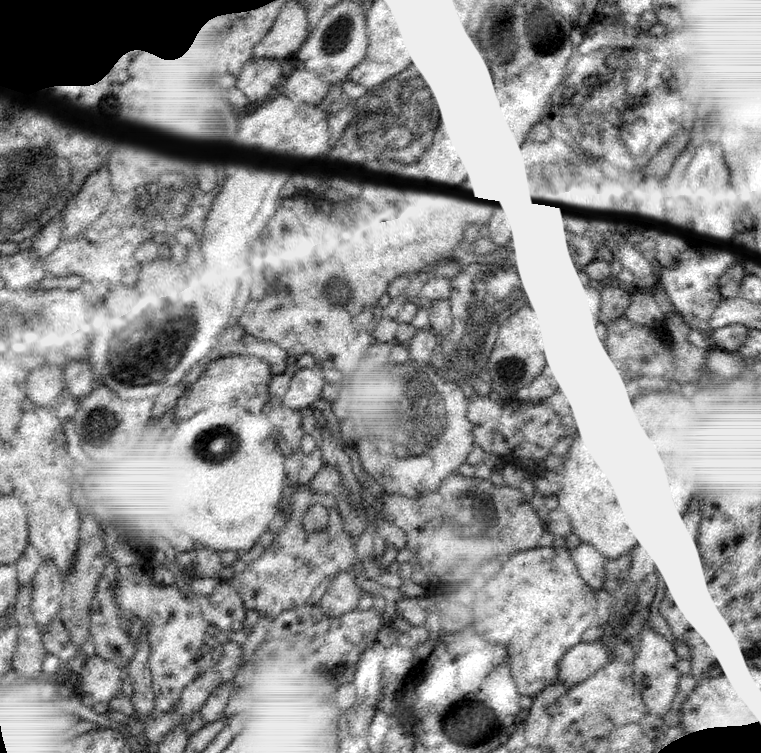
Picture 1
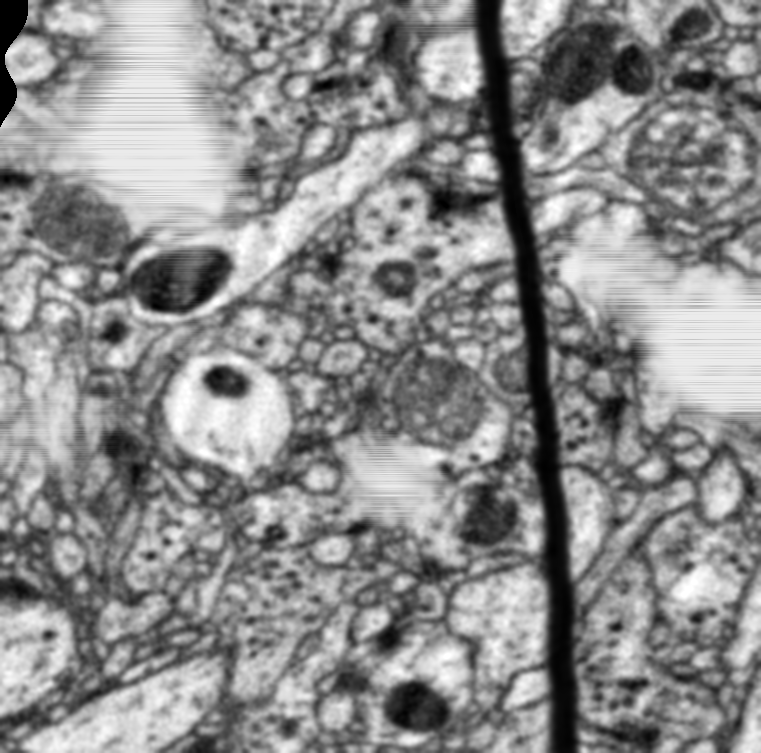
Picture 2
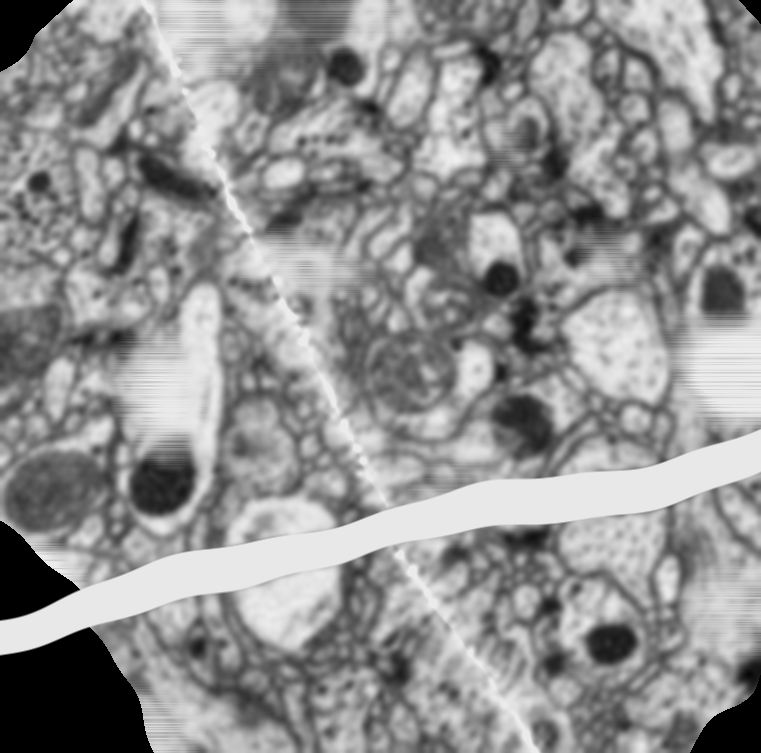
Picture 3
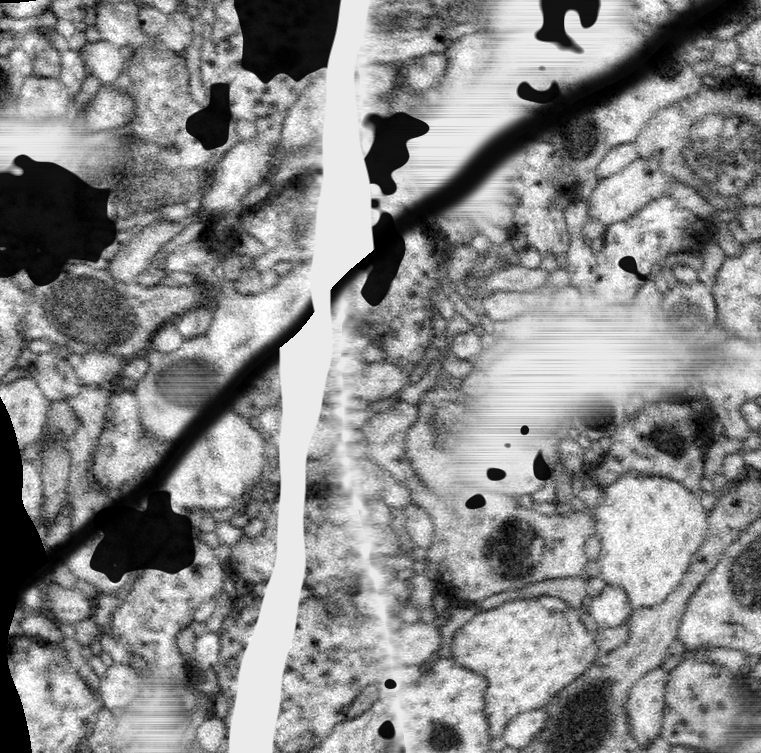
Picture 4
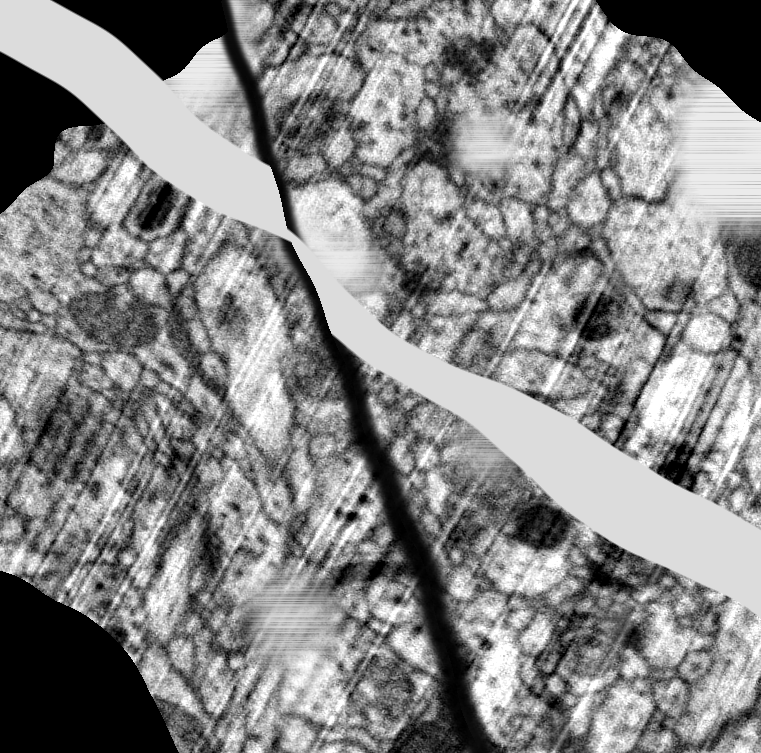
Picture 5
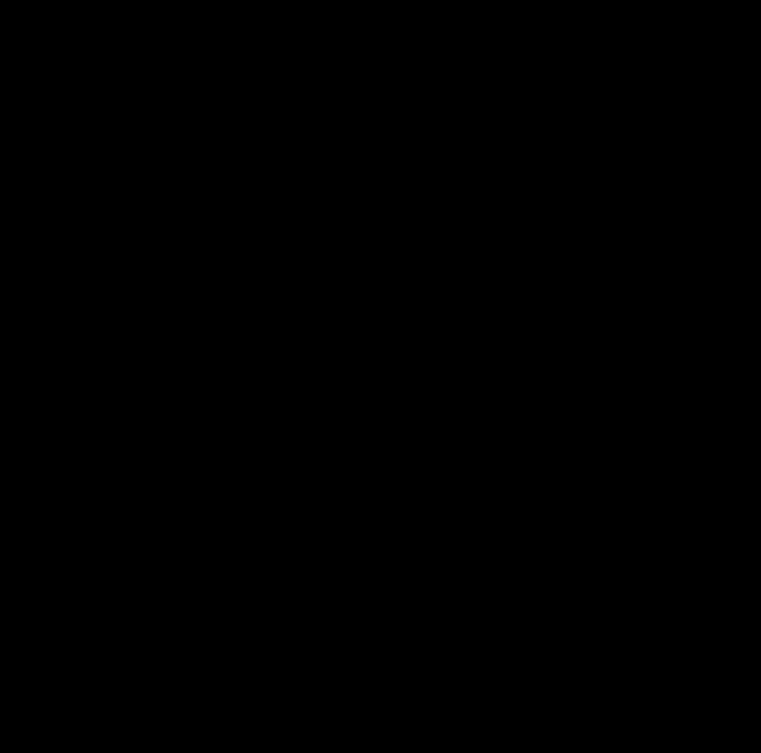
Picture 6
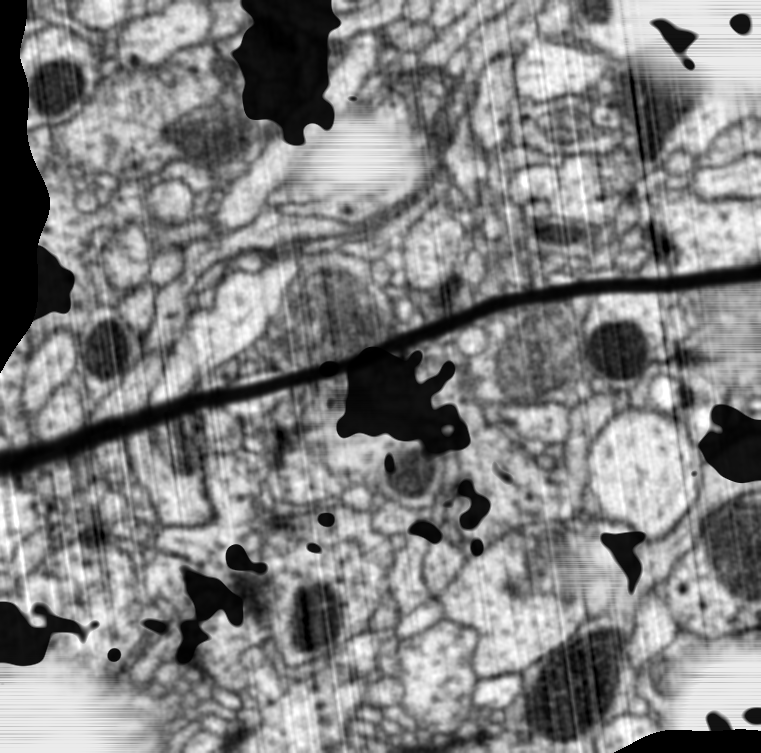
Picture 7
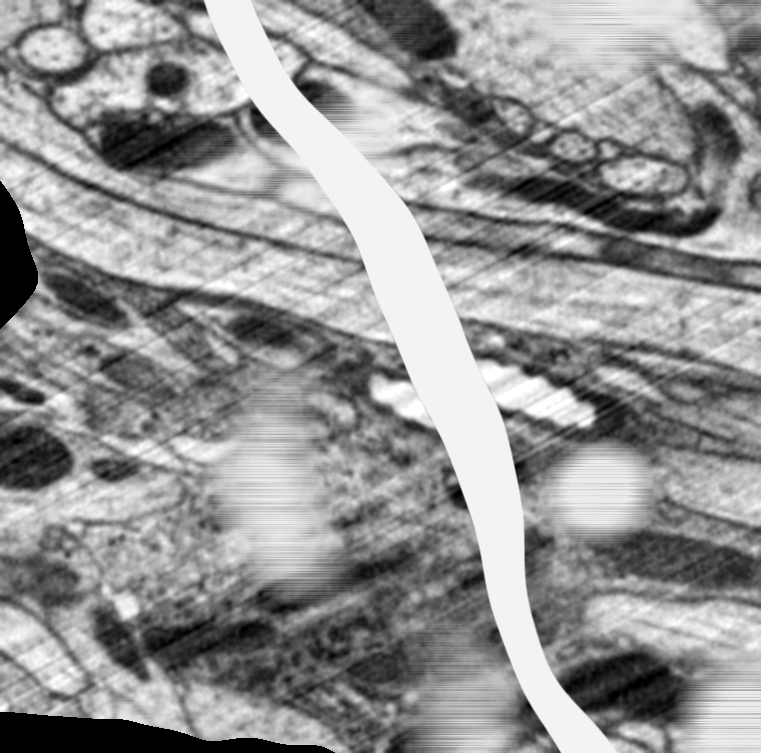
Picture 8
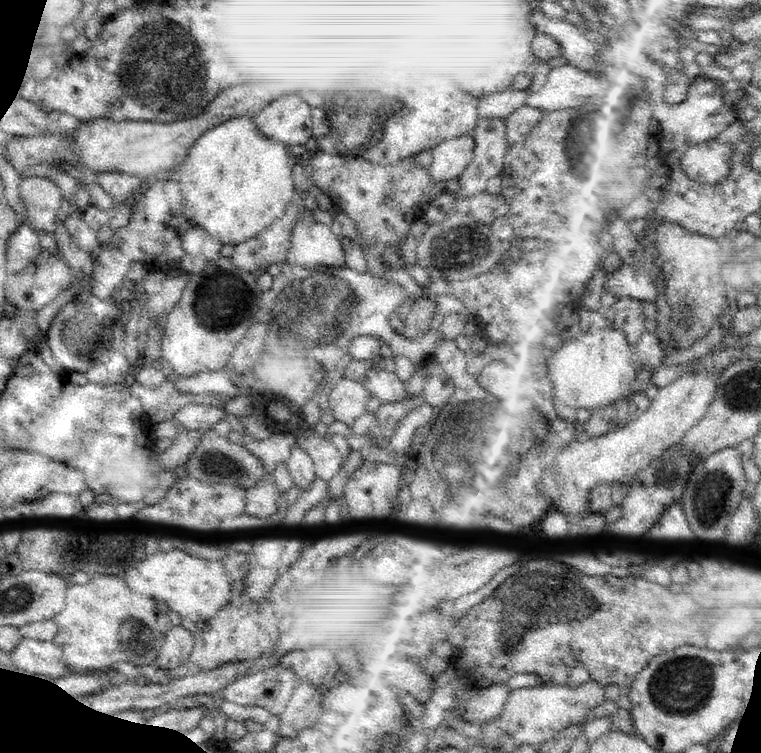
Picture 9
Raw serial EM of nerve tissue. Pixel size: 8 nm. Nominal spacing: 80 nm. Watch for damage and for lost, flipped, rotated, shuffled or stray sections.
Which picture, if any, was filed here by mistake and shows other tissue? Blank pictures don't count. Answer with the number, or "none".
8

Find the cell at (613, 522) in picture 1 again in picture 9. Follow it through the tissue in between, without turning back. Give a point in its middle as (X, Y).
(235, 180)

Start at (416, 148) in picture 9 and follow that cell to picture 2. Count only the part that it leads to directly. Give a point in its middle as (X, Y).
(520, 618)

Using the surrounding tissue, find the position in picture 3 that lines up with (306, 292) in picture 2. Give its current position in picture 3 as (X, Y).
(261, 408)

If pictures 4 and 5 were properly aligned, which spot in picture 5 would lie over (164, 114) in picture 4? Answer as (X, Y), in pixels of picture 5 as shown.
(67, 512)

